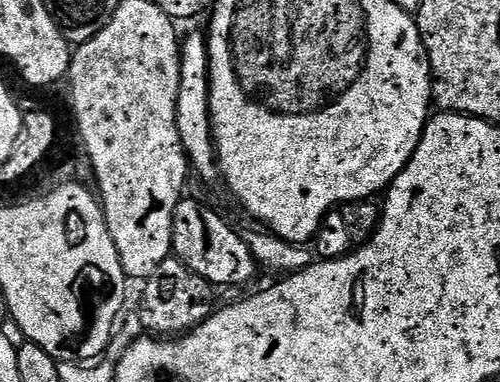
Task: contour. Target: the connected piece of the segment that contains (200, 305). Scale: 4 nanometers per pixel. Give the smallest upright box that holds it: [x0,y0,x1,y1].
[139,257,216,337]

